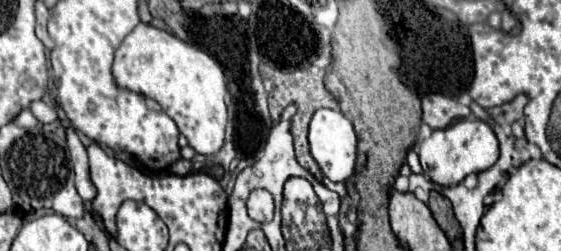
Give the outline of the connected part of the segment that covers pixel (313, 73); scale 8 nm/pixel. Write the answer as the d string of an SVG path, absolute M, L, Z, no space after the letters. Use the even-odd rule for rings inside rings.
M261 66L261 74L263 78L271 78L275 82L275 88L273 92L269 94L269 108L271 108L271 116L273 120L279 120L283 108L291 102L297 102L299 104L299 112L295 114L293 118L293 126L291 126L291 132L293 132L293 138L295 138L295 154L297 154L297 162L301 166L305 166L317 180L321 180L321 170L317 168L317 162L313 160L313 156L309 154L309 142L307 142L307 128L309 128L309 120L311 116L315 114L315 110L319 108L337 108L337 100L325 90L323 86L323 76L325 76L325 70L317 68L317 66L307 66L305 70L297 68L293 72L281 72L277 68L269 68L269 66Z

